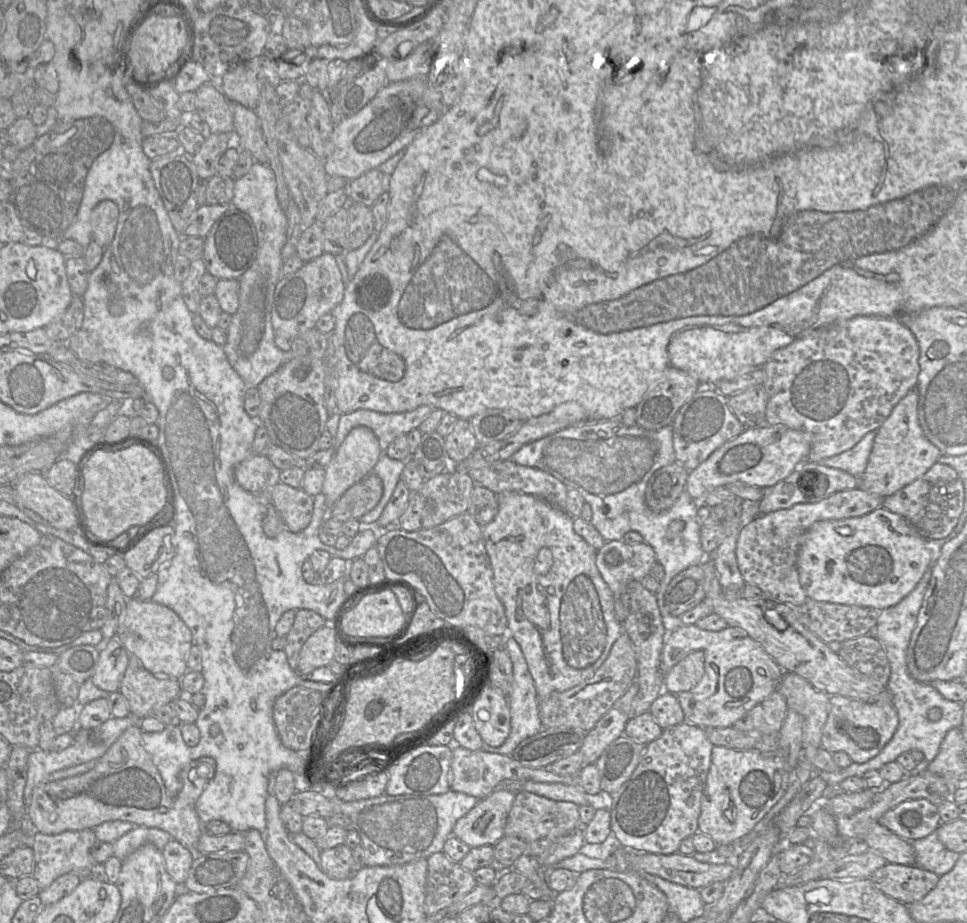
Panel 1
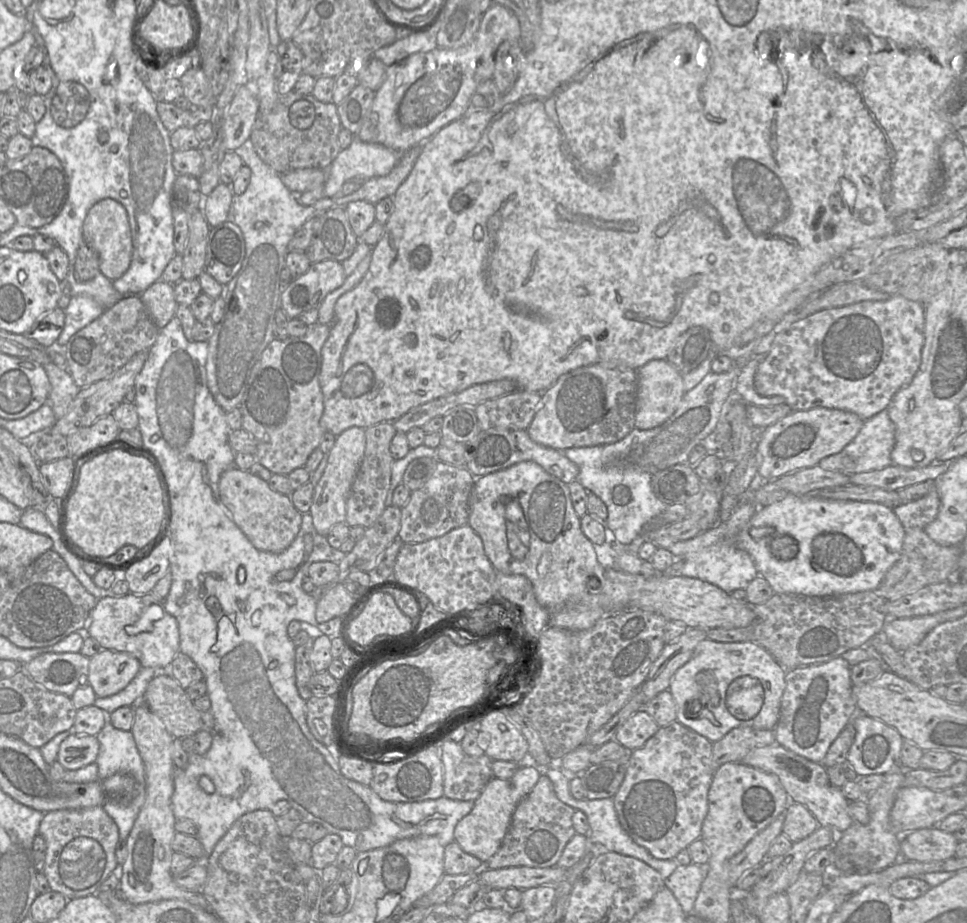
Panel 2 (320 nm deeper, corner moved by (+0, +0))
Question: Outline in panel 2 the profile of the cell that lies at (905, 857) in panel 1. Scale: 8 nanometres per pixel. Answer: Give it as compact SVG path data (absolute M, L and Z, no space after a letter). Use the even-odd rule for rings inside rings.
M777 743L752 749L742 762L777 776L790 801L807 807L817 819L819 826L830 827L842 833L854 823L849 814L849 801L841 788L830 783L827 768L822 763L808 760Z

